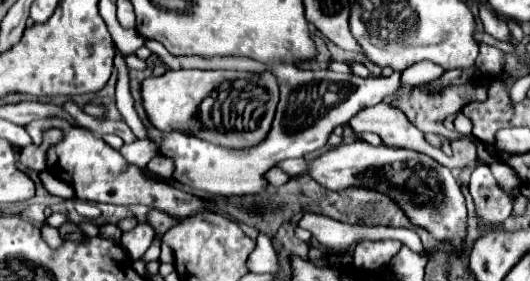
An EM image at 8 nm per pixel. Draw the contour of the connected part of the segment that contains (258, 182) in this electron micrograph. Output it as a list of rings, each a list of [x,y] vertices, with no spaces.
[[[146,41],[144,45],[154,55],[158,55],[168,69],[198,67],[198,69],[234,69],[234,71],[250,71],[250,73],[272,71],[278,79],[280,103],[276,109],[276,117],[274,117],[270,133],[256,147],[248,147],[244,151],[232,151],[232,149],[218,147],[208,141],[196,139],[192,135],[178,133],[178,131],[166,133],[162,137],[162,143],[158,145],[160,155],[170,157],[174,161],[174,173],[172,173],[174,181],[194,191],[206,191],[212,197],[220,197],[220,199],[258,195],[260,191],[266,189],[268,185],[266,173],[272,167],[276,167],[284,159],[304,157],[304,153],[308,155],[312,151],[326,147],[328,135],[334,131],[334,127],[346,125],[358,111],[378,105],[384,97],[394,95],[400,87],[398,75],[380,77],[380,79],[378,77],[356,77],[352,73],[300,69],[292,63],[264,65],[264,63],[244,59],[244,57],[212,57],[212,59],[204,59],[200,55],[174,57],[174,55],[168,55],[168,51],[156,41]]]

